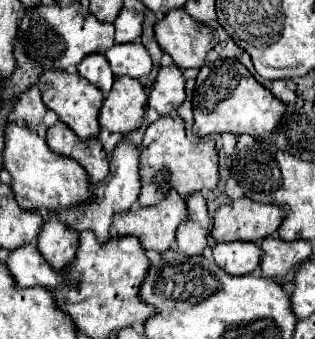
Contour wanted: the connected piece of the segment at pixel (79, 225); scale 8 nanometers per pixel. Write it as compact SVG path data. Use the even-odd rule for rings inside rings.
M120 142L110 156L110 172L108 176L98 182L96 186L92 186L92 202L78 206L78 208L70 208L66 212L62 212L62 218L66 218L66 224L70 224L70 228L74 232L84 232L84 230L92 230L96 234L96 238L104 244L108 242L110 234L110 222L114 218L114 214L124 214L132 208L132 204L138 198L138 188L140 188L140 180L138 180L138 150L128 144L128 142Z

